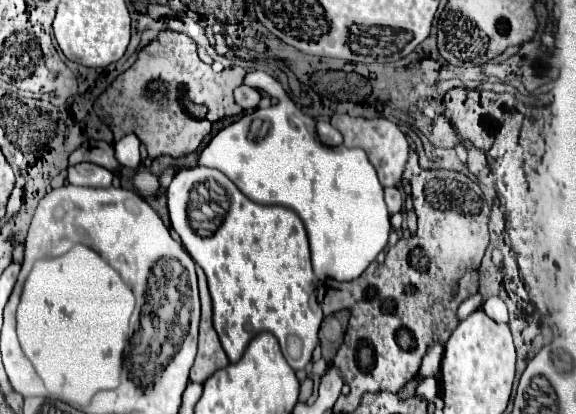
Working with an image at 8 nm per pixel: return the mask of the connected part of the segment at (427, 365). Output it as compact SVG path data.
M434 342L422 358L418 378L428 378L428 374L438 376L438 370L440 370L440 364L442 364L442 354L444 354L444 346L440 342Z

